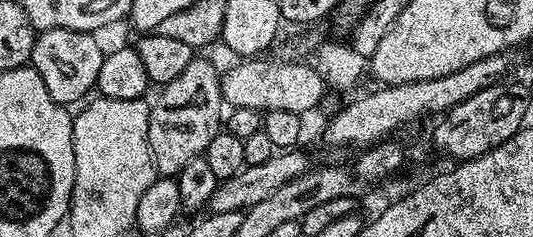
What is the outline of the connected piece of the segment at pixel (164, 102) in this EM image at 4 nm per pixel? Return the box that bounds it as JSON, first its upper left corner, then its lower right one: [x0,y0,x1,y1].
[148,56,224,176]

